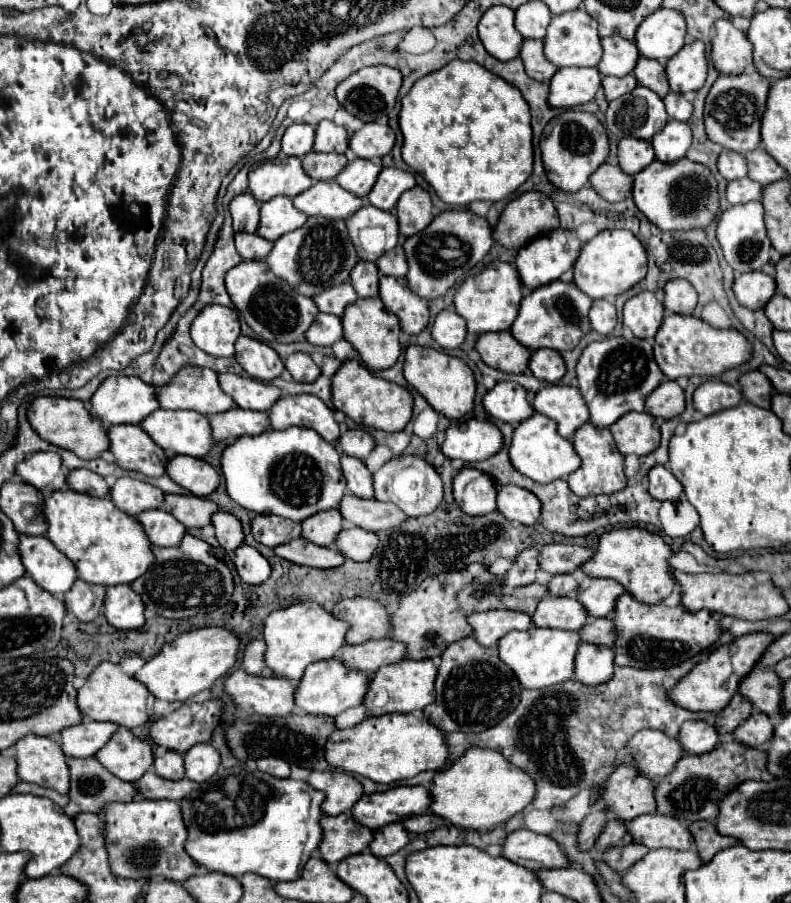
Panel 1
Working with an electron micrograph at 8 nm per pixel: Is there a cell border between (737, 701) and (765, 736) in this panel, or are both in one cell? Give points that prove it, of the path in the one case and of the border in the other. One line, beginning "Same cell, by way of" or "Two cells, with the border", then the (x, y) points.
Two cells, with the border (731, 737), (732, 733), (737, 729), (737, 726), (740, 726), (752, 714), (752, 711), (754, 711), (754, 709)

